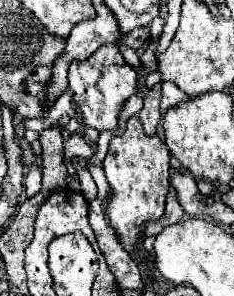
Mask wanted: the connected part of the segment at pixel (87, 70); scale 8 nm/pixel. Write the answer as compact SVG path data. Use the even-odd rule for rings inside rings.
M112 44L102 46L102 50L96 50L82 62L72 62L68 70L70 92L74 94L74 102L84 114L86 126L98 128L100 132L116 128L122 104L136 92L136 78L136 70L124 62L120 50Z

